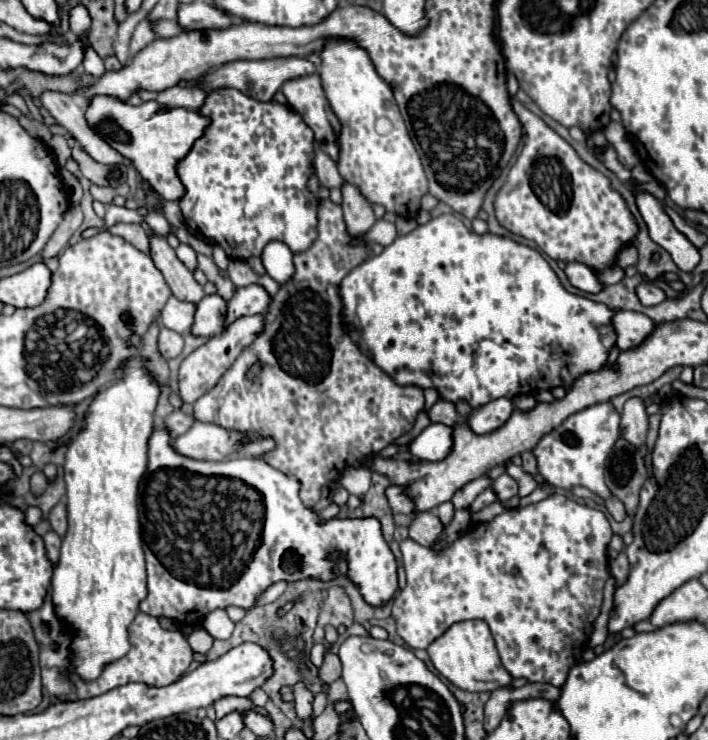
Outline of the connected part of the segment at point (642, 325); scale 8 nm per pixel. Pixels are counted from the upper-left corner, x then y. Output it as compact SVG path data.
M616 311L612 325L618 333L616 345L620 351L638 347L656 329L656 323L650 317L636 311Z

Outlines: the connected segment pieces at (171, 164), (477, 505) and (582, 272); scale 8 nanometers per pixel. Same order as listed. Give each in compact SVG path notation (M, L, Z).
M94 95L86 109L86 123L100 135L104 141L126 157L138 173L152 185L152 189L164 199L178 201L184 189L176 175L176 163L190 151L194 139L198 139L210 119L198 115L190 109L168 109L158 101L146 101L138 107L120 101L110 95Z
M486 489L486 493L480 493L480 495L476 497L476 501L468 507L468 511L470 511L470 513L478 513L482 507L486 507L486 505L490 505L490 503L494 503L494 501L496 501L494 491L492 491L492 489Z
M572 261L566 265L566 275L570 279L570 283L586 293L598 293L602 289L602 283L598 281L598 277L594 275L594 271L584 265L584 263L578 263L578 261Z

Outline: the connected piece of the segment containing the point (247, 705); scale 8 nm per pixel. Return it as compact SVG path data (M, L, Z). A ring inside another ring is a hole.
M222 697L214 703L214 709L216 709L216 719L222 719L224 715L232 713L232 711L256 711L256 713L262 713L268 717L268 711L264 707L258 707L254 705L248 697Z

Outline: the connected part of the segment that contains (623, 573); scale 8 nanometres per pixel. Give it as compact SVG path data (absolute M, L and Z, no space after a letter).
M620 553L616 559L610 561L610 573L616 579L616 587L622 585L622 583L626 583L628 573L630 573L630 565L628 565L628 559L626 559L624 553Z

